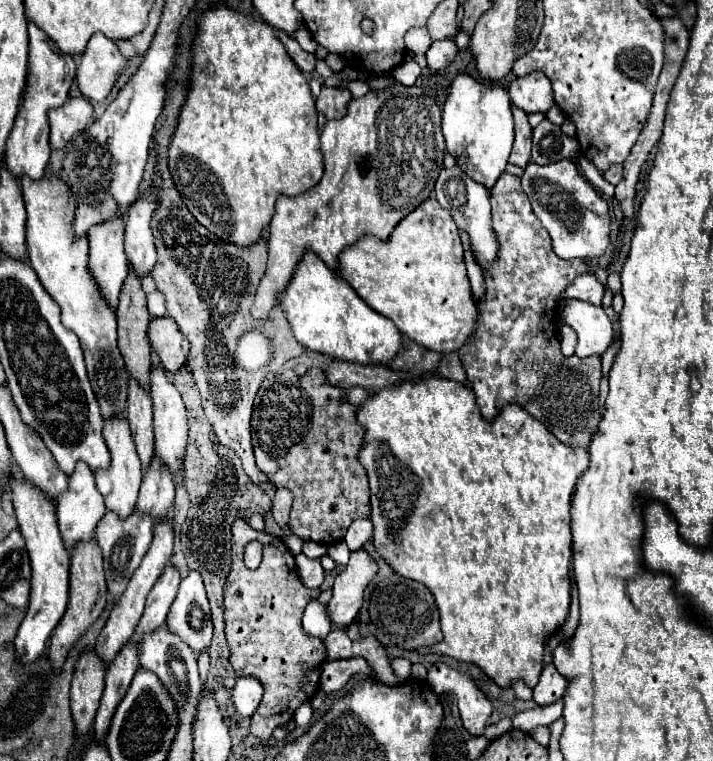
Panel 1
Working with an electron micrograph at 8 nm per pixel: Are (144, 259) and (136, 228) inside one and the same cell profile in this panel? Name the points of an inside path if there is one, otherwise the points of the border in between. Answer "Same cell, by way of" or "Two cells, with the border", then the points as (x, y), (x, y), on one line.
Same cell, by way of (149, 254)

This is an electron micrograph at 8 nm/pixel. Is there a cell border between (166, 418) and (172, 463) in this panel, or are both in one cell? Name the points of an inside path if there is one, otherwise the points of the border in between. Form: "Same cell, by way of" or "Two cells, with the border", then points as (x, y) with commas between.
Same cell, by way of (169, 441)

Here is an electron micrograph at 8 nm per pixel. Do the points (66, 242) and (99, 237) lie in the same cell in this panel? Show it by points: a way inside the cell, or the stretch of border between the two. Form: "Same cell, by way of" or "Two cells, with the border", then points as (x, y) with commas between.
Two cells, with the border (87, 233), (89, 235), (89, 269), (91, 275), (98, 283), (102, 296), (115, 311)

